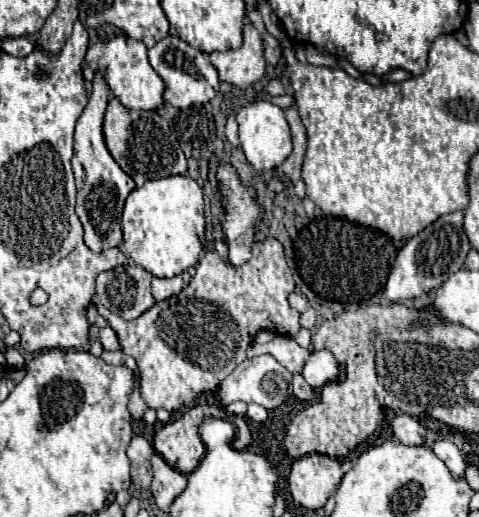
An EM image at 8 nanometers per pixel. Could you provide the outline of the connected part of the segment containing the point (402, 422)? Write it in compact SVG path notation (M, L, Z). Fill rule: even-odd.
M396 415L394 421L390 423L390 427L394 431L394 437L400 443L424 445L424 441L426 441L426 429L410 415Z

